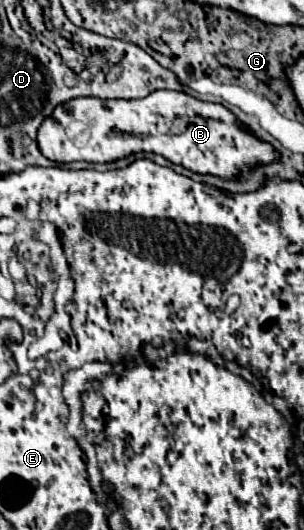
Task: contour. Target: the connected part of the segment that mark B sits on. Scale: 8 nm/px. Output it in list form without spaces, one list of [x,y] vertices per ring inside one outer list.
[[[156,90],[140,100],[72,98],[58,104],[52,116],[42,122],[36,142],[42,156],[58,164],[74,160],[102,164],[134,152],[156,152],[192,172],[214,174],[226,180],[234,178],[242,166],[274,162],[278,158],[270,144],[246,134],[238,118],[222,104],[202,102],[176,90]]]

